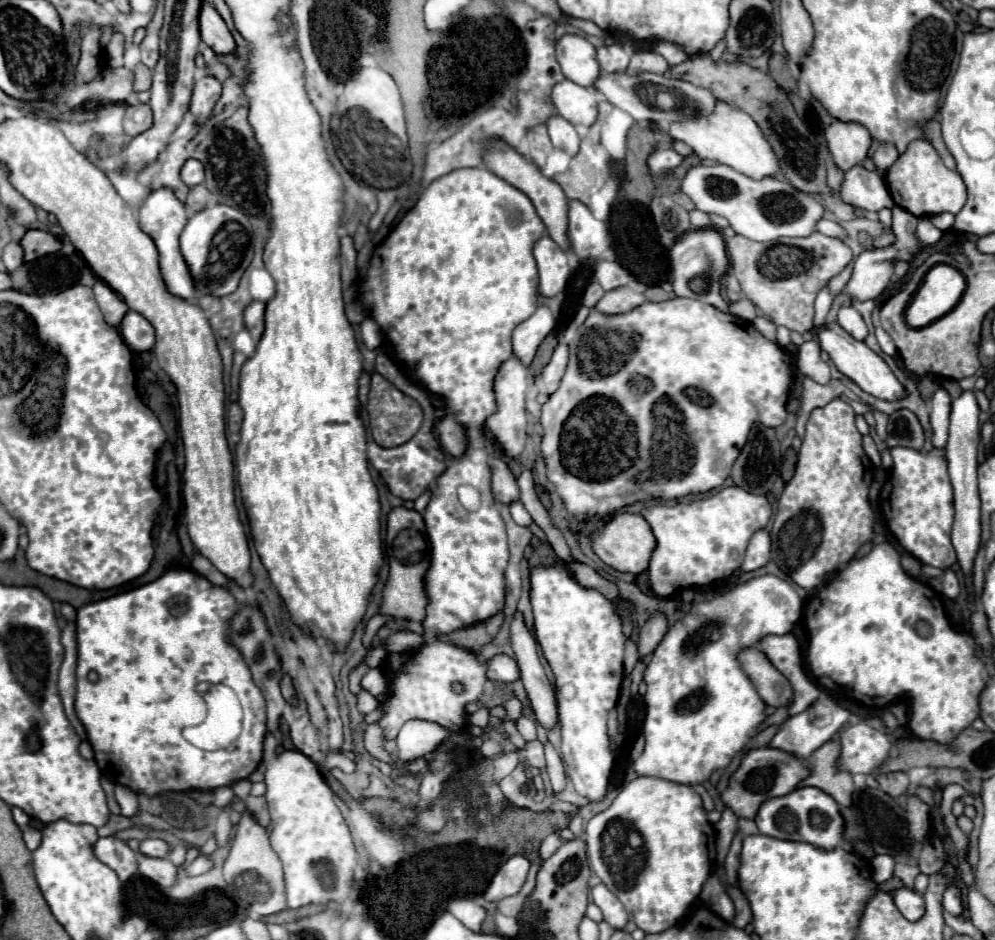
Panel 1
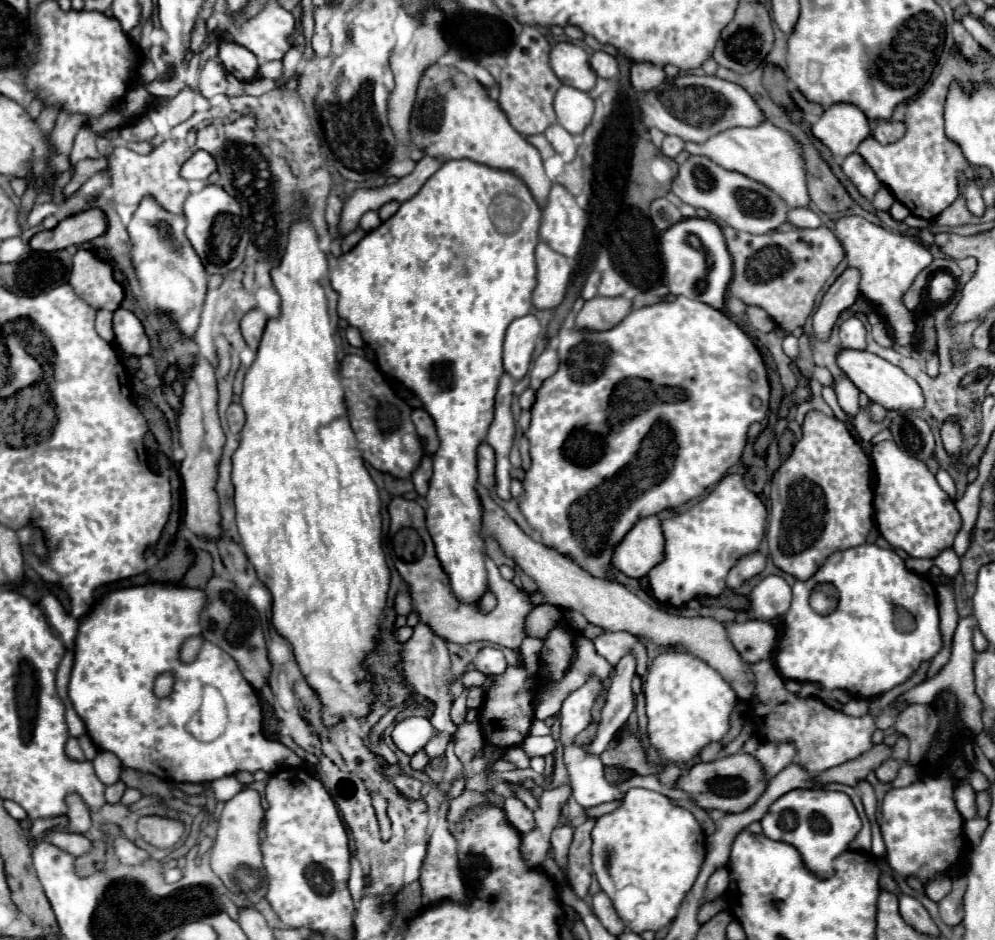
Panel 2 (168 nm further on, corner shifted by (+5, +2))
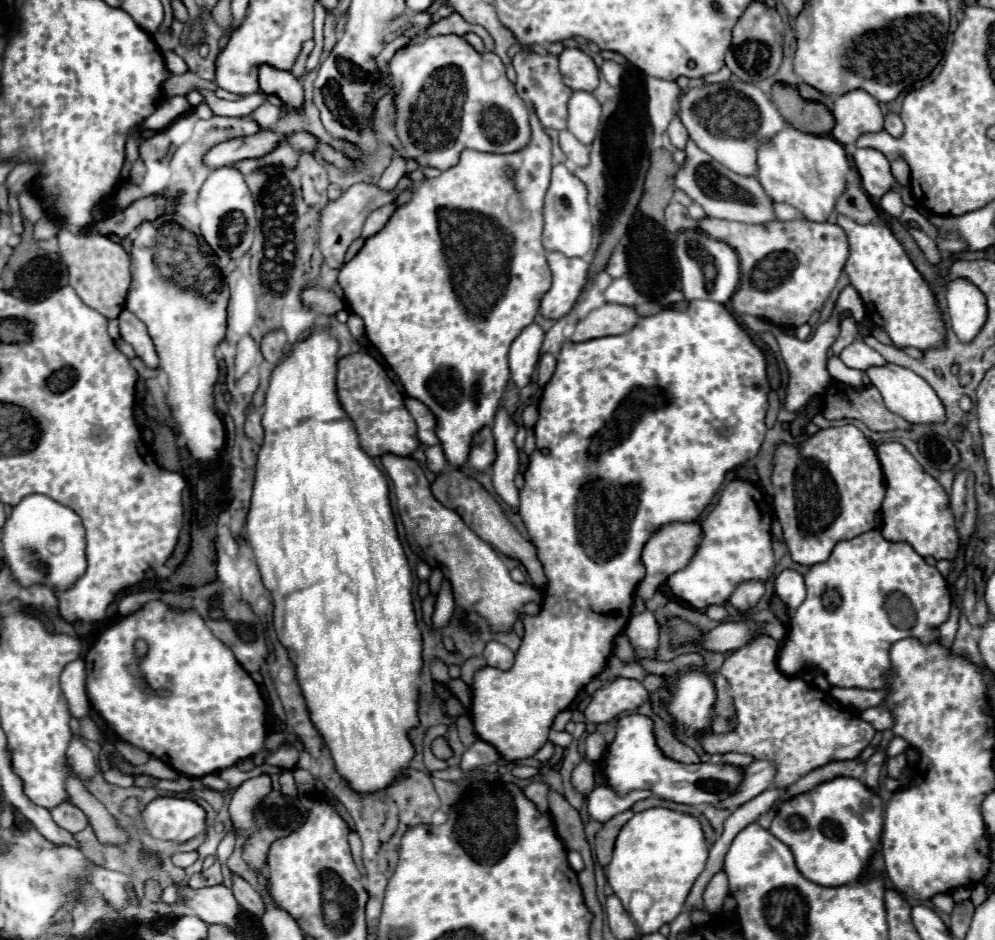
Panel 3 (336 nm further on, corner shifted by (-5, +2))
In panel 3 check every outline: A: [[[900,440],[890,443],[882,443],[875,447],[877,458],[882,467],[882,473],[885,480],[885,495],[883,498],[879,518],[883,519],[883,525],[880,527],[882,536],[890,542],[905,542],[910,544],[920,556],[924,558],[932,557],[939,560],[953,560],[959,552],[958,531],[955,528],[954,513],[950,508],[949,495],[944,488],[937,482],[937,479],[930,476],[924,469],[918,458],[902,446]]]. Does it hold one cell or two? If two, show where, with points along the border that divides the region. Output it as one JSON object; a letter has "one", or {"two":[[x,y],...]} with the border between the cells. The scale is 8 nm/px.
{"A":"one"}

